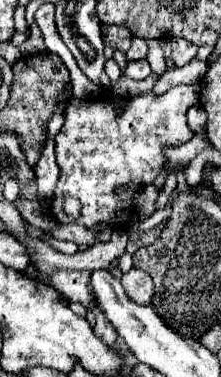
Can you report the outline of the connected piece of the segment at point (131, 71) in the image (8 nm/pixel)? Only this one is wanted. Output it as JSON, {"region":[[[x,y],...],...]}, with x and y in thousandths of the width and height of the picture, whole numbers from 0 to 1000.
{"region":[[[620,159],[620,164],[584,164],[566,180],[566,202],[602,207],[602,212],[656,212],[665,202],[683,202],[683,180],[665,159]]]}

